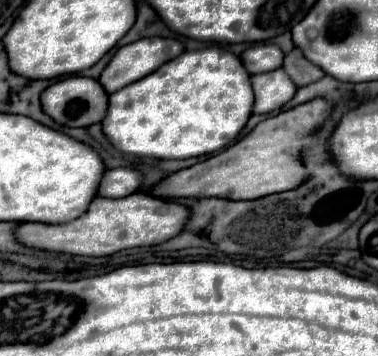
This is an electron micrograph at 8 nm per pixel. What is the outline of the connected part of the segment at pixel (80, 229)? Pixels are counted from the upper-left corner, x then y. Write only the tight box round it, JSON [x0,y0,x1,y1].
[17,192,191,256]

